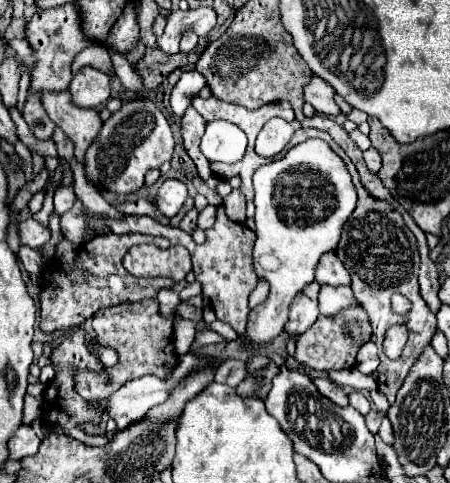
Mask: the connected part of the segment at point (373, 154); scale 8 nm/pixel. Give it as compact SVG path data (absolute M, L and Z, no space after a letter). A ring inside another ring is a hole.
M370 148L370 150L364 152L364 162L366 162L366 168L368 168L372 174L378 174L382 160L380 160L380 156L378 156L378 152L376 152L374 148Z

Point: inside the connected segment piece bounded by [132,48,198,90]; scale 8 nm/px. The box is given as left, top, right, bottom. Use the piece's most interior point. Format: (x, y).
(155, 65)

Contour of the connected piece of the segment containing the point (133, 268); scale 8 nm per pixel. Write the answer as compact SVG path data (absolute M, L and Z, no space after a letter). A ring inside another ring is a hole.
M143 244L133 246L125 254L123 261L125 267L132 276L152 276L152 278L172 278L174 282L180 282L186 278L186 274L192 270L190 254L184 246L170 246L168 250L160 250L158 246Z

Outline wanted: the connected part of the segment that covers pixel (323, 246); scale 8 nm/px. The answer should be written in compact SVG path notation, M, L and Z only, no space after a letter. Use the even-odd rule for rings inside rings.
M310 138L290 148L284 158L260 166L254 174L254 190L254 272L270 284L270 294L250 312L246 338L254 344L266 344L282 334L296 294L314 282L320 256L338 246L342 226L356 208L356 190L342 158L320 138ZM282 174L296 174L300 186L284 186Z

